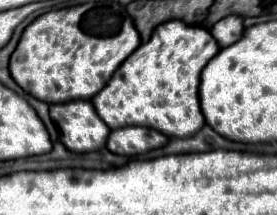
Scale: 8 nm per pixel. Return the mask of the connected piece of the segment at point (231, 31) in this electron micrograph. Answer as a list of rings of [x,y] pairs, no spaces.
[[[227,16],[223,20],[219,20],[213,28],[211,28],[211,34],[215,36],[215,40],[219,42],[221,48],[237,42],[243,34],[243,16]]]

